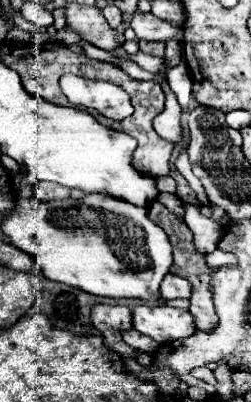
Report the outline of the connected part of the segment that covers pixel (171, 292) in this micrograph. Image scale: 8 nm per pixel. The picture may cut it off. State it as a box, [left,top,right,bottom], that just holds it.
[161,274,191,302]

